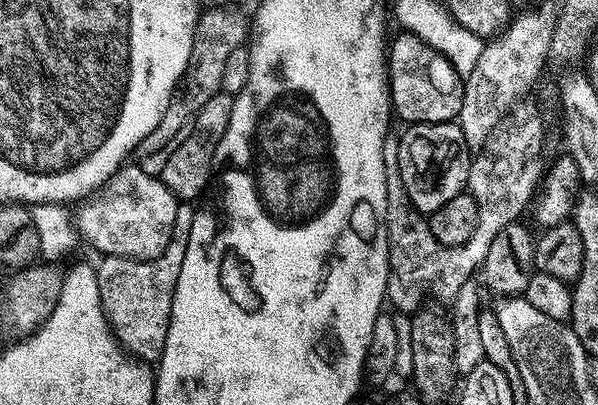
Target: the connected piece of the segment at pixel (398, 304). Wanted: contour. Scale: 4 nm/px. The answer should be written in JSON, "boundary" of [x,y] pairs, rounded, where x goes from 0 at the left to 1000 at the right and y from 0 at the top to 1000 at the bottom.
{"boundary":[[[871,254],[853,272],[836,296],[816,356],[789,390],[781,464],[799,501],[799,560],[793,560],[793,580],[771,605],[741,605],[726,590],[714,533],[689,509],[686,481],[672,452],[666,412],[667,346],[656,333],[642,346],[639,383],[645,412],[645,491],[639,504],[649,558],[652,667],[645,733],[657,765],[694,775],[714,746],[709,743],[714,733],[761,746],[773,699],[791,691],[789,672],[808,657],[813,620],[819,620],[819,600],[826,600],[833,570],[848,556],[865,553],[875,538],[870,533],[876,514],[891,504],[893,474],[906,442],[903,383],[910,373],[910,294],[893,262],[881,257]]]}

